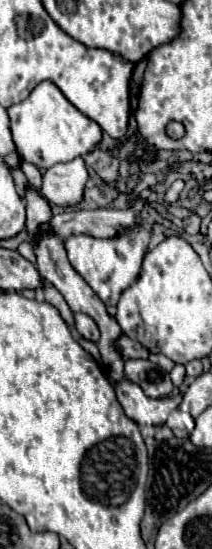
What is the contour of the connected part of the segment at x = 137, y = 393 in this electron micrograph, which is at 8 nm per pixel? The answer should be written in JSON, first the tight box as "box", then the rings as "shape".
{"box":[113,381,181,425],"shape":[[[113,381],[113,389],[117,395],[117,401],[121,403],[127,417],[131,417],[139,425],[163,425],[173,409],[177,409],[181,397],[165,397],[165,399],[151,399],[143,393],[143,389],[129,381]]]}

